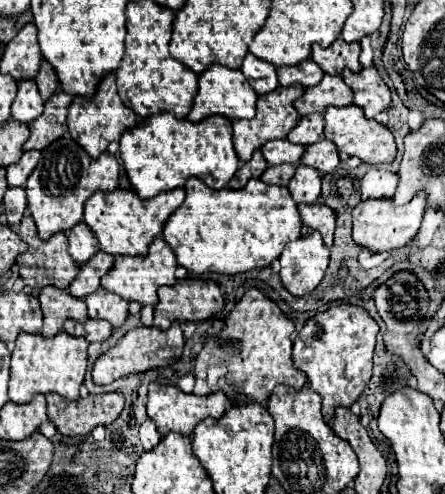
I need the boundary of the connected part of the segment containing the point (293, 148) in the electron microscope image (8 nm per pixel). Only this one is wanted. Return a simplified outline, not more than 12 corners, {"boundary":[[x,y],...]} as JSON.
{"boundary":[[289,140],[261,148],[267,164],[299,164],[305,148]]}

